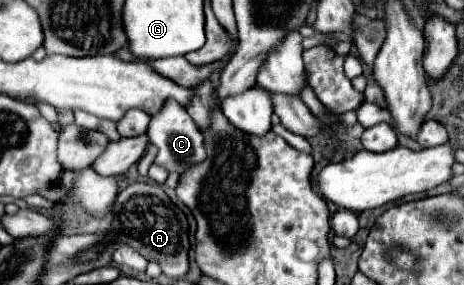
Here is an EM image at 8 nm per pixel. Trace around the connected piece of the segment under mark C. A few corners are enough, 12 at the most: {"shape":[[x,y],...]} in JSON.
{"shape":[[168,100],[152,116],[156,164],[182,174],[206,158],[204,136]]}

